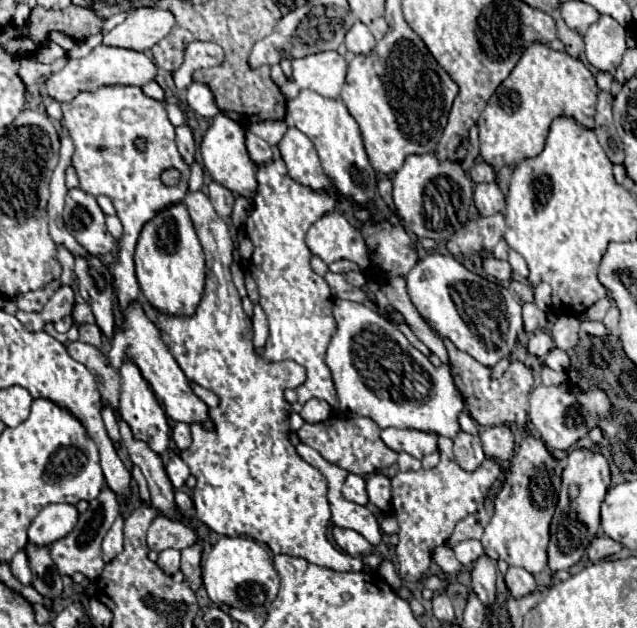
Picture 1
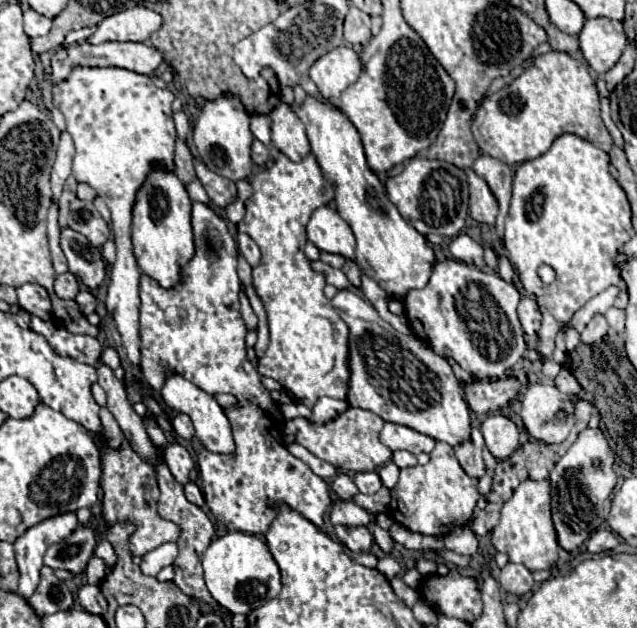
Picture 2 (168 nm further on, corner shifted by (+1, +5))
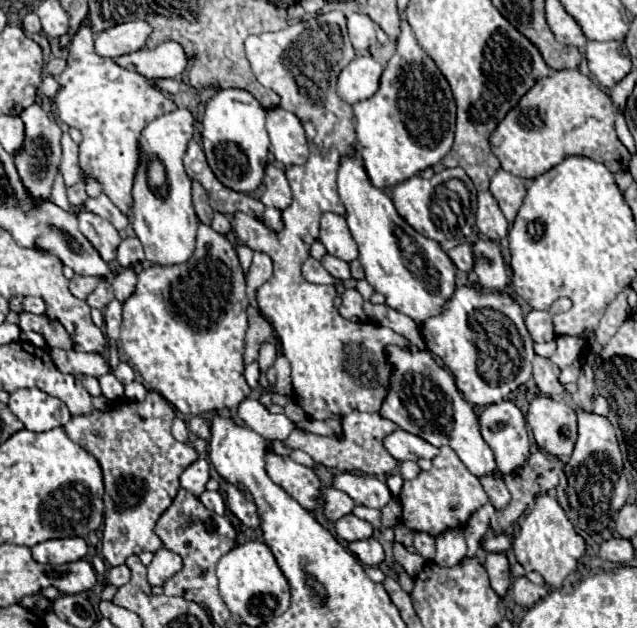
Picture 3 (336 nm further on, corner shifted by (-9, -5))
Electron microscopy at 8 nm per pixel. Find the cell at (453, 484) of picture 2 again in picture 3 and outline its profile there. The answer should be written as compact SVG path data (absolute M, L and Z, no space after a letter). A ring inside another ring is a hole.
M442 446L440 454L432 460L432 468L428 472L420 472L414 480L404 482L400 502L402 522L410 530L420 530L430 536L438 536L442 530L464 526L474 510L488 504L488 498L480 480L470 474L470 470L462 464L456 452L450 446Z

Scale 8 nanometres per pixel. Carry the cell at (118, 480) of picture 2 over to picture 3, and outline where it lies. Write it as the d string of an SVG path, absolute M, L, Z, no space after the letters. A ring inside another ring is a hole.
M148 390L142 402L134 400L116 400L112 402L110 410L92 410L90 414L72 416L70 422L64 426L68 438L90 452L100 468L104 478L104 538L102 538L102 556L110 562L110 566L120 566L132 554L140 554L142 550L156 552L162 548L160 538L154 534L154 522L166 512L172 504L176 492L180 490L180 474L198 460L198 452L184 442L178 442L172 432L172 420L176 418L174 408L162 398L162 394Z

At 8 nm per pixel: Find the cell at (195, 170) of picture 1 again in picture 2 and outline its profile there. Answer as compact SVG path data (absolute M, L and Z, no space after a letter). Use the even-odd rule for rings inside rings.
M194 178L190 184L186 184L186 192L188 192L190 200L198 200L198 202L210 204L208 194L206 194L206 190L204 190L204 186L200 184L200 180L198 180L198 178Z

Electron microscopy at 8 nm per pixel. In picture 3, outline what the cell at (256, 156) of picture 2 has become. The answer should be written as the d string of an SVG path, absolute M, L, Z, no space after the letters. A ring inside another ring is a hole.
M268 164L266 166L266 176L264 176L264 186L266 186L266 192L262 194L260 200L266 206L280 208L280 210L290 206L292 192L290 192L288 180L286 180L282 168L278 168L276 164Z

